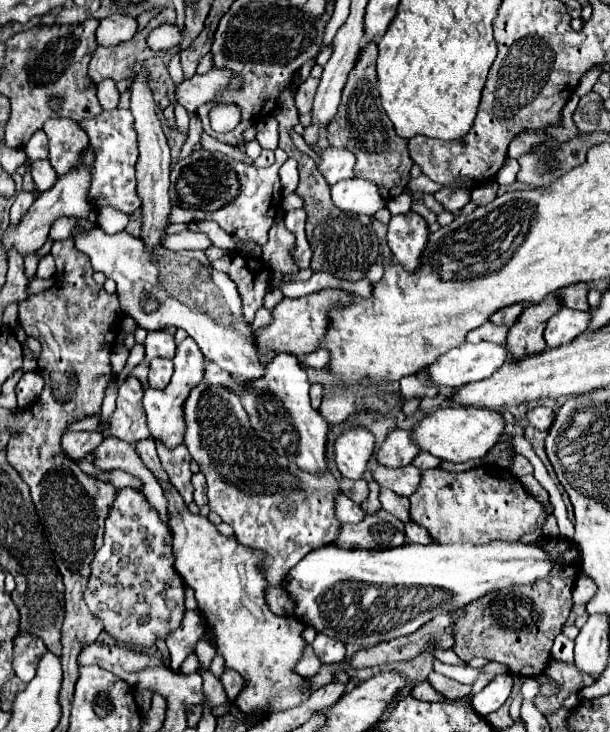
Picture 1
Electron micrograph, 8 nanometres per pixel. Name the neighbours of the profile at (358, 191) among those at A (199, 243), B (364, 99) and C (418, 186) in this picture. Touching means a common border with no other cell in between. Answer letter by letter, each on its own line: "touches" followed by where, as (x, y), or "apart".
A: apart
B: touches (375, 183)
C: apart

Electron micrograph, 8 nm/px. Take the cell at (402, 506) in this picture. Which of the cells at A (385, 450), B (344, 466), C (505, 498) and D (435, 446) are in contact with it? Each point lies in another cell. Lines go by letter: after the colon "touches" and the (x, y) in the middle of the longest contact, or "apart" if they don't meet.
A: apart
B: apart
C: touches (409, 508)
D: apart

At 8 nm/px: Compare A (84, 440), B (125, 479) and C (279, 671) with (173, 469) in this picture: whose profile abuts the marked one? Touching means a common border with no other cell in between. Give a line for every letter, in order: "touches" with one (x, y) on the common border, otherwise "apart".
A: apart
B: apart
C: touches (178, 493)

